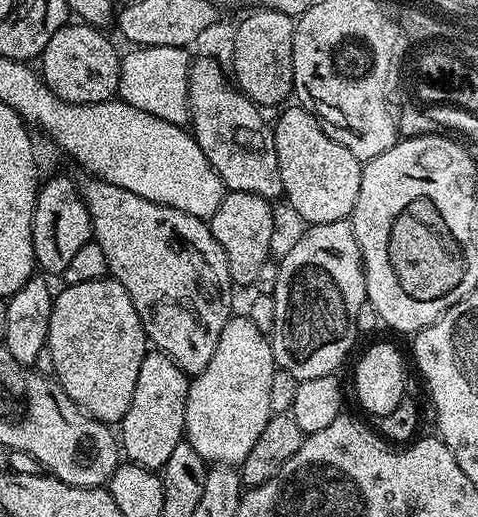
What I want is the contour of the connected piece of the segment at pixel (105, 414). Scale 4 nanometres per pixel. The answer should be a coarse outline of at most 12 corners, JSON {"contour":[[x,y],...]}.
{"contour":[[109,276],[53,295],[53,377],[121,423],[148,352]]}

